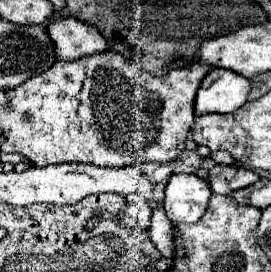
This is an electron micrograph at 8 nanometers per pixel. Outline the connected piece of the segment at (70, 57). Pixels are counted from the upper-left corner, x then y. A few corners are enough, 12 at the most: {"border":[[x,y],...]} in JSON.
{"border":[[75,18],[51,20],[57,60],[107,50],[101,32]]}

